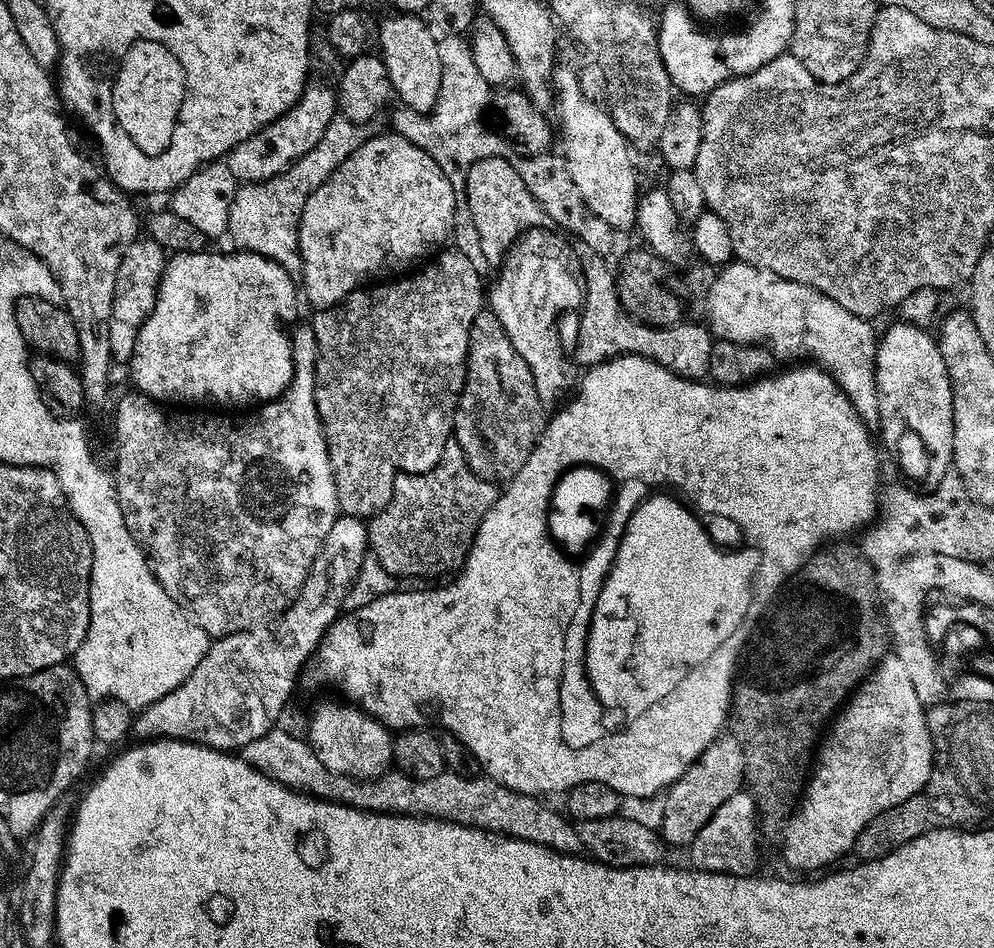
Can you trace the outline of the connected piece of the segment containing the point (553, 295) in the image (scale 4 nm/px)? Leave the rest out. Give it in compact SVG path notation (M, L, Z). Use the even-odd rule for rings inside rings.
M548 226L528 229L503 257L498 268L500 273L490 284L486 296L487 307L498 318L502 330L506 330L506 338L514 342L514 350L518 350L530 366L534 388L546 408L568 390L570 392L576 382L575 365L569 353L568 356L564 353L560 336L556 333L556 319L560 312L579 309L586 291L586 275L580 269L580 260L567 239L567 235Z

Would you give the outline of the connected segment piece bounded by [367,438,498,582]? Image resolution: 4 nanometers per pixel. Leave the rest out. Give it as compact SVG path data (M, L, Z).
M449 439L448 445L444 447L442 458L437 462L437 464L435 464L435 466L433 466L433 468L426 470L425 472L401 472L399 476L394 478L394 486L392 487L392 493L386 502L386 506L378 515L371 517L371 519L367 521L368 546L371 555L376 556L378 558L378 562L382 562L382 566L386 566L386 570L390 570L390 574L399 578L401 581L428 580L424 582L432 582L435 581L432 580L435 576L444 576L447 572L452 572L451 574L459 573L460 569L463 568L464 563L468 561L468 552L472 548L472 543L476 537L478 526L482 522L482 518L486 518L486 514L490 510L490 506L494 506L497 495L497 485L491 480L484 480L480 476L475 476L475 474L470 470L470 466L466 462L466 458L462 454L462 450L458 446L456 439Z

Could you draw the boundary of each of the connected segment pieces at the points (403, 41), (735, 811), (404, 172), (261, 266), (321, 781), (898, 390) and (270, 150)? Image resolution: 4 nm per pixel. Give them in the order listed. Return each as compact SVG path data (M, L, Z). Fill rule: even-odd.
M391 14L380 24L379 55L386 66L392 91L399 103L416 112L429 113L435 108L442 84L442 63L438 56L438 38L428 29L428 22L416 14Z
M741 790L735 792L698 830L698 834L691 842L693 869L702 872L721 872L731 876L751 876L757 871L756 863L760 860L760 852L756 849L756 836L758 840L758 809L756 797L751 791Z
M369 136L365 144L358 146L358 150L306 198L300 219L303 299L305 296L316 310L332 308L369 282L392 278L411 269L419 256L435 253L443 245L440 243L452 236L457 203L458 193L450 178L442 174L438 162L434 162L426 150L414 146L405 136Z
M212 251L181 252L165 263L154 310L146 318L132 351L130 367L136 383L133 385L161 402L197 400L200 406L256 406L275 400L284 395L292 381L294 353L290 325L297 319L297 281L282 266L256 252Z
M277 726L262 734L262 738L254 738L254 742L242 749L242 758L264 776L305 796L345 804L363 812L391 812L397 816L428 816L431 820L449 820L462 826L541 844L556 852L565 852L567 856L575 856L581 851L576 824L563 811L555 812L543 804L543 799L510 790L483 774L460 776L457 772L446 770L438 774L438 778L415 780L405 772L389 770L373 780L359 780L328 770L307 739L299 740L283 732L282 728Z
M901 320L895 323L883 332L876 349L878 428L884 431L884 444L905 476L901 477L921 489L931 490L953 467L952 383L937 339L913 324Z
M312 82L305 87L300 101L286 114L246 138L228 153L226 162L237 181L269 180L282 174L298 158L302 158L326 134L326 126L338 115L336 93L327 83ZM316 83L316 84L315 84Z

